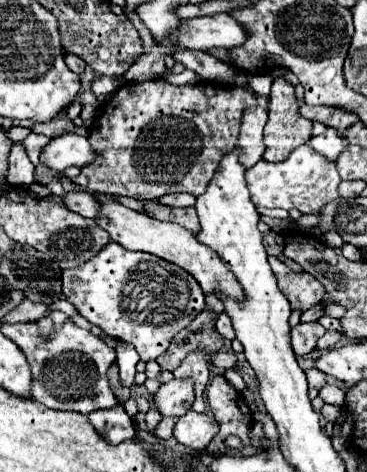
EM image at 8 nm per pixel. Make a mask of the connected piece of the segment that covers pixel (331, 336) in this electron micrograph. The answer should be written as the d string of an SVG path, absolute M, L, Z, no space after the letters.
M326 331L326 333L318 339L316 349L318 349L318 351L324 351L324 349L334 349L340 341L342 341L342 335L340 335L338 331Z

